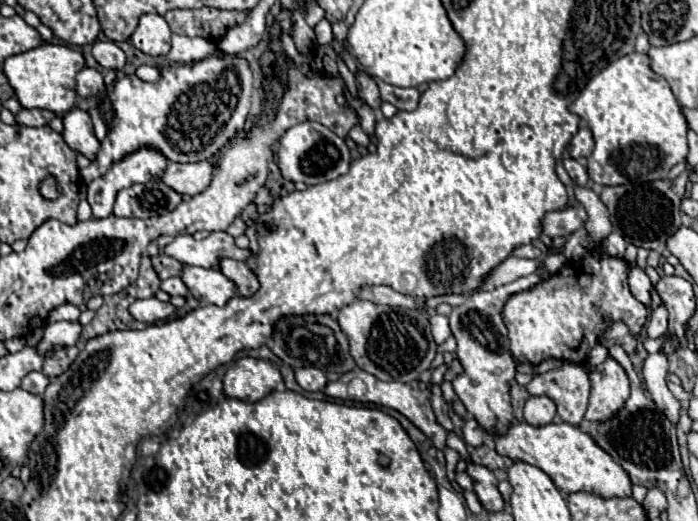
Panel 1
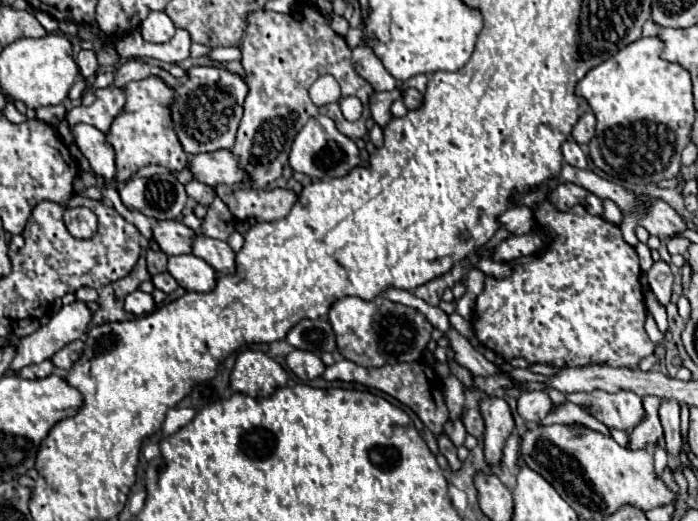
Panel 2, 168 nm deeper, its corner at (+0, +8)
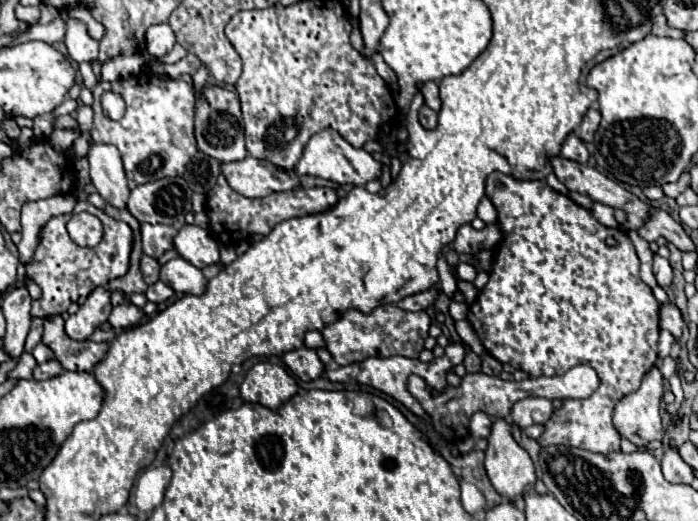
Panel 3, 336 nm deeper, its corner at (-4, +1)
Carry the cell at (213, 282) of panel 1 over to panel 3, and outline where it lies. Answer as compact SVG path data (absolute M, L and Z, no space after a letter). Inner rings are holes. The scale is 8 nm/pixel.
M174 258L162 264L160 280L166 286L170 286L174 292L182 292L182 294L204 294L206 282L208 282L202 270L198 270L184 258Z

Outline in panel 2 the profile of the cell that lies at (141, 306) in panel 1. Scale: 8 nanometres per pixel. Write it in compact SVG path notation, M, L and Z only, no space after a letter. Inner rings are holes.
M134 291L126 297L126 303L124 303L124 309L128 313L134 313L134 315L146 315L146 313L152 313L154 311L154 297L150 293L144 293L144 291Z

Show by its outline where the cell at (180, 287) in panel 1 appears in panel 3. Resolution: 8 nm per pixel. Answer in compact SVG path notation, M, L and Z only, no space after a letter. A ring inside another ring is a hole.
M160 280L146 290L146 298L148 298L150 302L156 302L156 304L168 300L172 294L174 294L174 290L172 290L170 286L166 286L164 282L160 282Z

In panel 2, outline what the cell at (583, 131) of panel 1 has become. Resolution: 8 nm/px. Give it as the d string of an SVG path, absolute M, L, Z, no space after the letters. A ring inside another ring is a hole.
M586 111L578 123L572 127L572 139L580 145L586 145L592 137L594 137L594 127L596 127L596 119L592 111Z

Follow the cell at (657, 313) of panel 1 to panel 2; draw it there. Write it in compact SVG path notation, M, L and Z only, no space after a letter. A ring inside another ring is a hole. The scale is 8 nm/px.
M656 261L652 265L652 269L646 273L646 277L648 277L648 285L650 285L650 291L654 293L656 301L666 307L672 297L672 271L670 271L668 263Z

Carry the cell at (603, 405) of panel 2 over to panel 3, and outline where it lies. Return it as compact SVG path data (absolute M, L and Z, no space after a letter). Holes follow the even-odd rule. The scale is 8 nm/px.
M654 366L644 376L642 386L624 396L614 408L614 426L636 446L646 446L652 440L664 438L664 428L660 422L660 400L662 400L662 374Z

